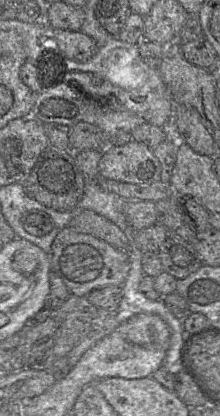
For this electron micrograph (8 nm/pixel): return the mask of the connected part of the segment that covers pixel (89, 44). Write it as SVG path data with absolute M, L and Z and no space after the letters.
M52 29L52 37L57 43L57 51L51 53L58 57L61 54L77 62L86 62L93 57L98 47L96 42L81 31Z

